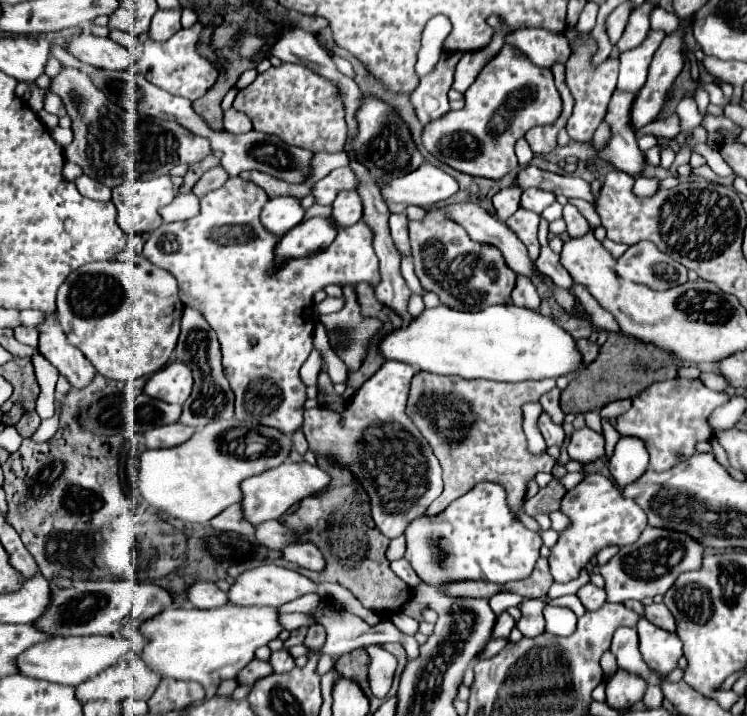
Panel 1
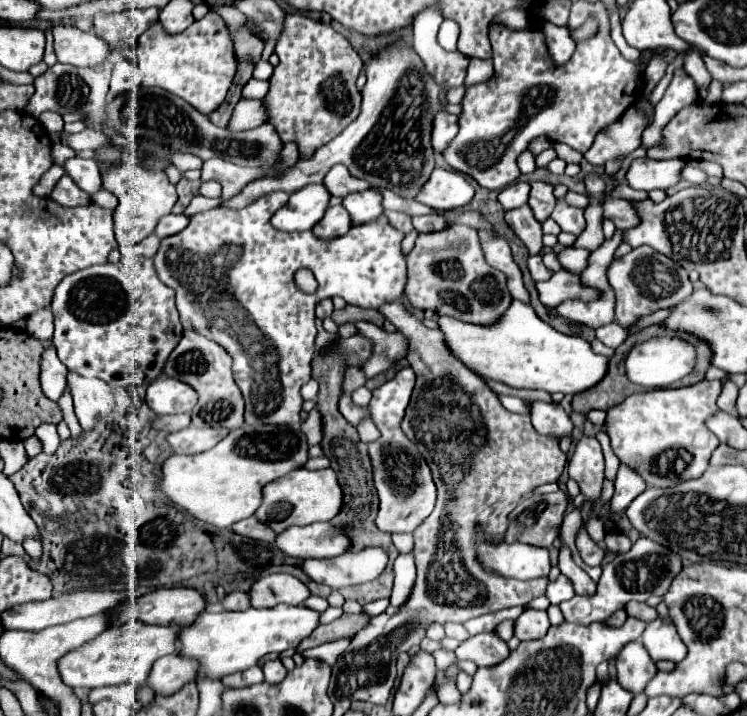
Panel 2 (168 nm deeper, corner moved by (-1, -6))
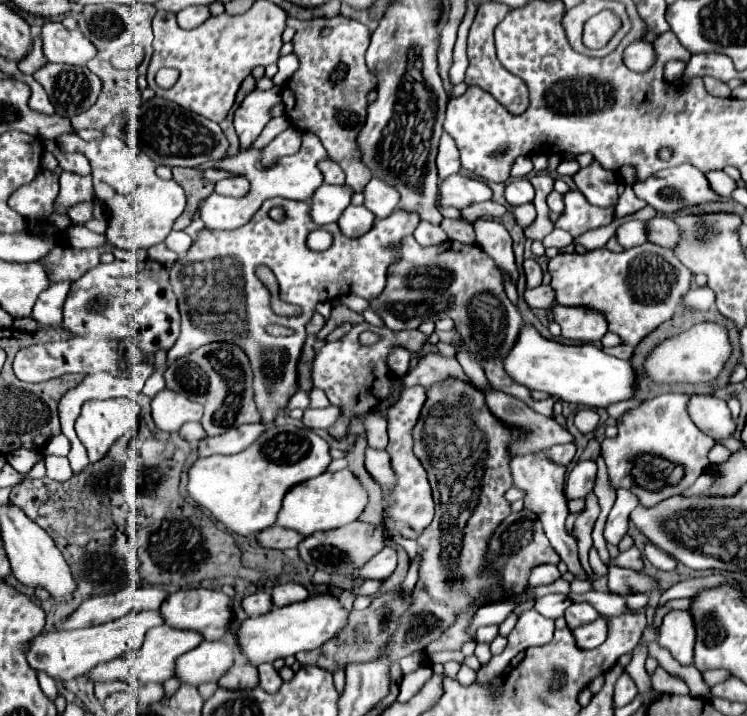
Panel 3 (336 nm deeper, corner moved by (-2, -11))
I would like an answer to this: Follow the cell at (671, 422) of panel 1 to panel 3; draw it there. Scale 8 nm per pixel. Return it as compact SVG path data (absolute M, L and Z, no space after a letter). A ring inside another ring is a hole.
M663 394L663 396L653 398L653 400L647 400L639 408L633 408L629 412L625 412L617 420L617 428L619 428L619 434L615 438L607 438L607 440L601 442L601 456L607 464L609 484L611 484L613 490L625 488L625 490L633 492L637 496L639 504L645 506L645 508L657 506L659 502L681 494L709 466L707 452L713 448L715 440L711 436L699 432L699 428L689 418L687 396L685 394Z

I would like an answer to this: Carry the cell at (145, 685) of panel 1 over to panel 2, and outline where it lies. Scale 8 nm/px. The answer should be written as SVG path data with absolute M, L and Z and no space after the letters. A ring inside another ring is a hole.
M170 653L160 657L146 679L146 685L152 689L154 695L170 695L176 693L184 683L196 679L198 663L192 659L182 659L178 653Z

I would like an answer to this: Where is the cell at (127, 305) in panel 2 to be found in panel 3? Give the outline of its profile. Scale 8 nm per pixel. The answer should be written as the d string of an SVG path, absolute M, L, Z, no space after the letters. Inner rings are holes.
M113 260L111 264L99 264L85 272L79 280L73 282L71 292L67 296L65 308L63 308L63 324L69 332L75 334L75 338L67 342L47 342L45 355L43 350L40 353L40 344L35 344L23 348L17 352L13 360L13 370L15 376L23 382L45 382L51 378L59 378L63 374L97 374L97 372L113 372L115 368L125 368L127 364L121 362L121 342L131 342L139 346L145 354L147 360L153 358L153 354L159 348L169 350L177 336L179 336L179 326L181 326L181 314L177 308L177 296L173 294L173 288L169 284L169 272L163 264L155 260Z

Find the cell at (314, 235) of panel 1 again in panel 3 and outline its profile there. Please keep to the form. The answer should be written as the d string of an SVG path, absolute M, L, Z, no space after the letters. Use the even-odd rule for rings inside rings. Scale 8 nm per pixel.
M349 206L339 218L341 232L349 238L363 236L363 232L367 232L373 224L375 224L375 214L365 206Z

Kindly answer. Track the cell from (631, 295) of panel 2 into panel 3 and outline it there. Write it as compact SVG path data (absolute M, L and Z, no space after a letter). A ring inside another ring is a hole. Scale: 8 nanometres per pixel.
M651 242L619 254L607 248L589 250L585 254L557 254L549 260L547 270L559 306L589 308L603 314L609 332L631 346L637 346L659 324L673 318L691 282L691 272L679 262L675 252L667 252L667 248L659 248Z

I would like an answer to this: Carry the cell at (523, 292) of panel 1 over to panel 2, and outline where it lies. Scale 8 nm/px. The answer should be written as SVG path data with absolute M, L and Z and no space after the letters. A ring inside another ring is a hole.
M498 233L496 235L480 235L480 243L486 253L486 261L492 267L498 267L508 277L508 291L512 293L512 299L518 299L522 303L530 303L530 293L524 287L522 271L514 263L510 247L504 241L504 237Z

